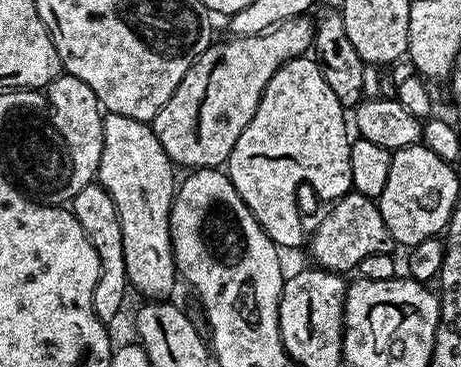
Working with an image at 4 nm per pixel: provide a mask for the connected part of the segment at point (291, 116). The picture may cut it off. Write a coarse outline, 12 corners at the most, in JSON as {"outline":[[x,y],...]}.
{"outline":[[318,60],[272,74],[228,161],[266,237],[303,247],[297,192],[351,191],[347,113]]}

